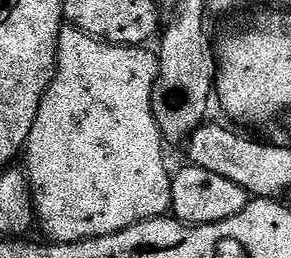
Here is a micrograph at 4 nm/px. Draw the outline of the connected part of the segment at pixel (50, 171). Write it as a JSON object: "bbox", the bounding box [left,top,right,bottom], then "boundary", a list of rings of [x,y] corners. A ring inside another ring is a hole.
{"bbox":[25,24,173,242],"boundary":[[[70,24],[64,25],[63,30],[59,34],[59,52],[55,56],[55,75],[51,77],[49,88],[45,92],[45,96],[41,100],[41,104],[37,108],[37,120],[33,120],[33,132],[29,132],[29,140],[25,147],[25,158],[27,154],[27,166],[25,165],[25,173],[27,175],[27,184],[31,187],[31,204],[35,212],[38,225],[43,225],[43,230],[48,234],[48,239],[55,240],[60,236],[64,242],[79,242],[82,238],[100,238],[101,236],[109,236],[121,232],[125,228],[129,228],[138,222],[147,222],[151,218],[162,218],[171,210],[171,180],[173,177],[172,171],[167,171],[167,158],[163,155],[165,143],[163,133],[157,128],[157,120],[153,116],[153,88],[155,87],[155,77],[159,71],[159,55],[154,49],[144,48],[141,46],[114,46],[108,42],[103,42],[99,38],[89,36],[85,32],[81,32],[76,26]]]}

